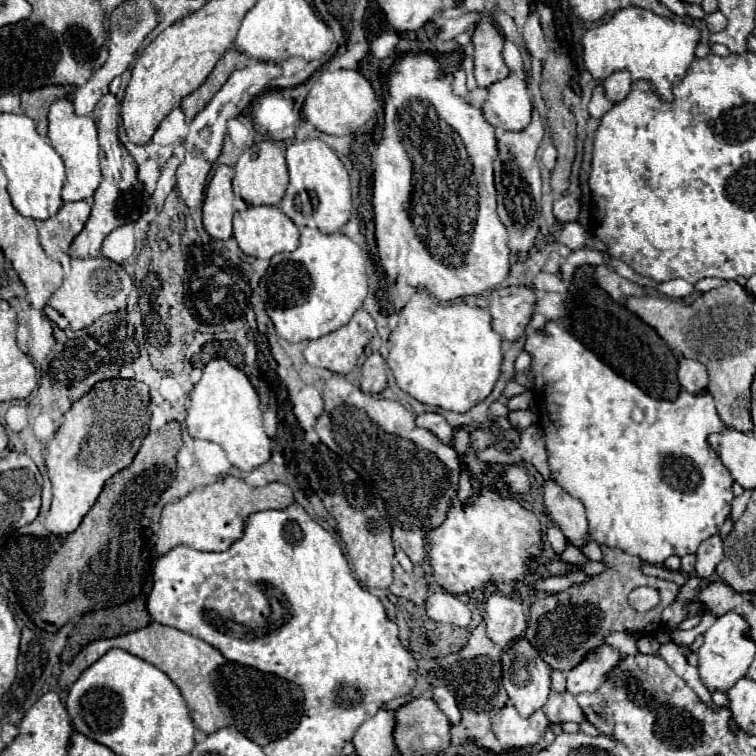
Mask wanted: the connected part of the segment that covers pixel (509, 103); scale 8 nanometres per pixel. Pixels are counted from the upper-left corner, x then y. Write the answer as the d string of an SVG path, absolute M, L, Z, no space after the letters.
M509 74L505 80L489 86L487 92L489 96L483 104L483 114L491 126L509 132L521 132L529 126L533 104L527 84L521 78Z

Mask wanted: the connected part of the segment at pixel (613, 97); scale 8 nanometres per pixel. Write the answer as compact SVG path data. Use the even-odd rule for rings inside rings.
M625 70L623 72L615 72L609 78L605 78L601 82L601 86L605 90L607 100L615 104L615 102L621 102L629 94L629 90L631 90L631 76Z

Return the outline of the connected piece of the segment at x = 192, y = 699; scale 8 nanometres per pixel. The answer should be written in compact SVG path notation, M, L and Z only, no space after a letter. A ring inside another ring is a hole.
M151 622L147 628L129 632L125 636L115 636L115 638L109 638L109 640L91 642L89 646L85 646L75 656L75 660L69 664L69 668L63 670L63 674L59 676L59 686L67 690L81 676L83 670L87 670L91 664L95 664L111 648L123 648L123 650L151 662L159 670L163 670L177 684L181 694L185 696L187 706L191 710L191 718L193 718L193 722L199 730L203 730L205 734L213 734L223 726L223 710L219 706L217 692L211 684L211 672L223 664L223 654L217 648L213 648L211 644L203 642L201 638L195 638L187 632L181 632L177 628L169 628L169 626L163 626L163 624L157 624L157 622Z

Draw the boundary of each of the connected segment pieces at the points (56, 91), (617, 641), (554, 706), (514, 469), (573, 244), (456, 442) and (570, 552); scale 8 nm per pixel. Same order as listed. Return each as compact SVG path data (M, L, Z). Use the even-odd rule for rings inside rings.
M45 86L45 88L21 94L23 112L29 114L29 118L35 120L37 132L41 136L47 136L47 112L49 112L49 106L55 100L67 98L71 92L73 92L71 86Z
M609 634L609 638L605 638L605 642L613 648L617 648L621 652L621 656L637 656L639 650L637 650L637 638L631 636L631 634Z
M551 692L549 702L543 706L543 712L547 714L551 728L559 728L563 722L577 722L577 724L587 722L575 696L569 692L563 692L563 694Z
M509 466L505 470L505 482L507 482L511 494L515 494L515 492L527 492L529 490L529 476L519 466Z
M577 222L563 224L563 230L559 232L559 238L557 238L559 244L569 246L571 250L583 248L585 246L585 240L587 240L587 228L581 226L581 224L577 224Z
M457 430L455 438L453 438L453 448L457 450L459 456L465 456L465 450L469 448L469 432L467 430Z
M573 544L567 546L567 550L561 554L561 558L563 558L565 562L573 564L573 566L585 566L585 564L589 562L589 558L587 558L577 546L573 546Z

